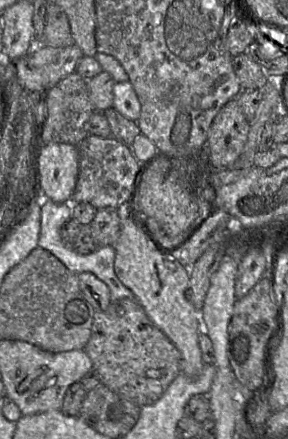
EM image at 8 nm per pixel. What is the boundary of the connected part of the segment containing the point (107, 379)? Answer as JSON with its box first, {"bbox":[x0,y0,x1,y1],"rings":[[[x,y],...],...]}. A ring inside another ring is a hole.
{"bbox":[84,299,181,407],"rings":[[[136,299],[113,300],[103,312],[95,312],[92,333],[84,351],[93,363],[102,384],[139,407],[155,403],[181,372],[181,353],[157,328]]]}

